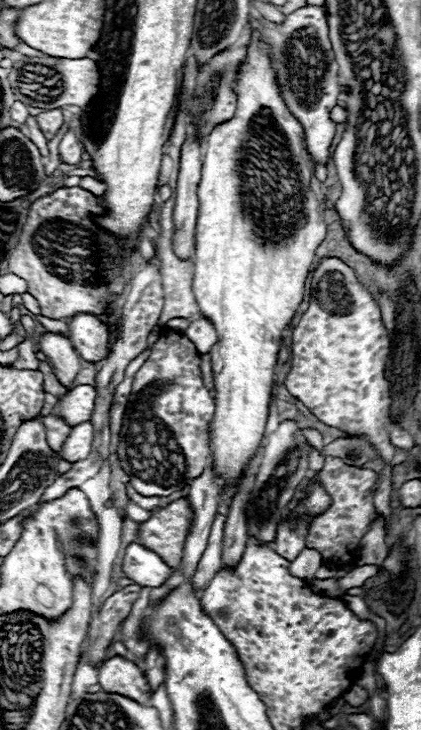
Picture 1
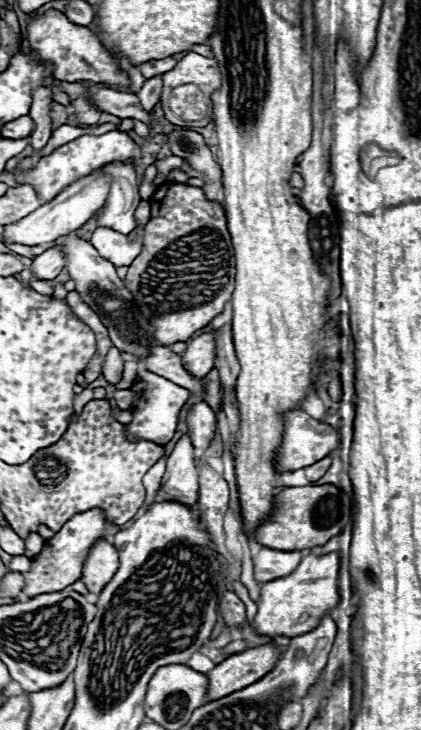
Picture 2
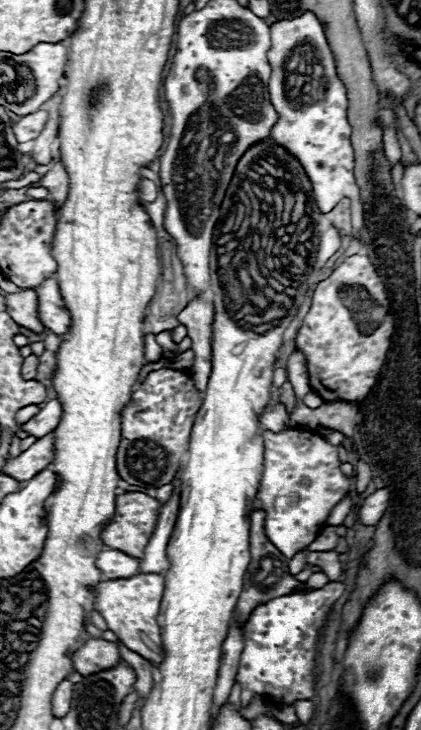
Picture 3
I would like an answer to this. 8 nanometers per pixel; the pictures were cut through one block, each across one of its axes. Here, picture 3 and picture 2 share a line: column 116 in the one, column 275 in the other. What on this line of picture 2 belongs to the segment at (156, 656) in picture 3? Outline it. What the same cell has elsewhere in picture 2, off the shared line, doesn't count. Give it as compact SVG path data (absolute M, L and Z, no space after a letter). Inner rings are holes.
M308 554L302 558L298 568L284 576L266 582L260 588L260 600L258 612L252 620L252 628L258 636L300 636L300 632L310 632L316 628L318 620L330 612L332 606L340 602L340 594L336 588L340 570L340 556L338 554L326 554L326 556L314 556Z

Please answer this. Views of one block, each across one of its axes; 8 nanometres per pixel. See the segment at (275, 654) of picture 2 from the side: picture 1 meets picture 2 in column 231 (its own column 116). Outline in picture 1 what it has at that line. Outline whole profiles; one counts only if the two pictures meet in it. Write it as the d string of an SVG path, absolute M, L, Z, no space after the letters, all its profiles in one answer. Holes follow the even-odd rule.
M112 656L98 668L98 684L104 692L114 692L148 706L150 684L146 676L134 662L122 656Z

